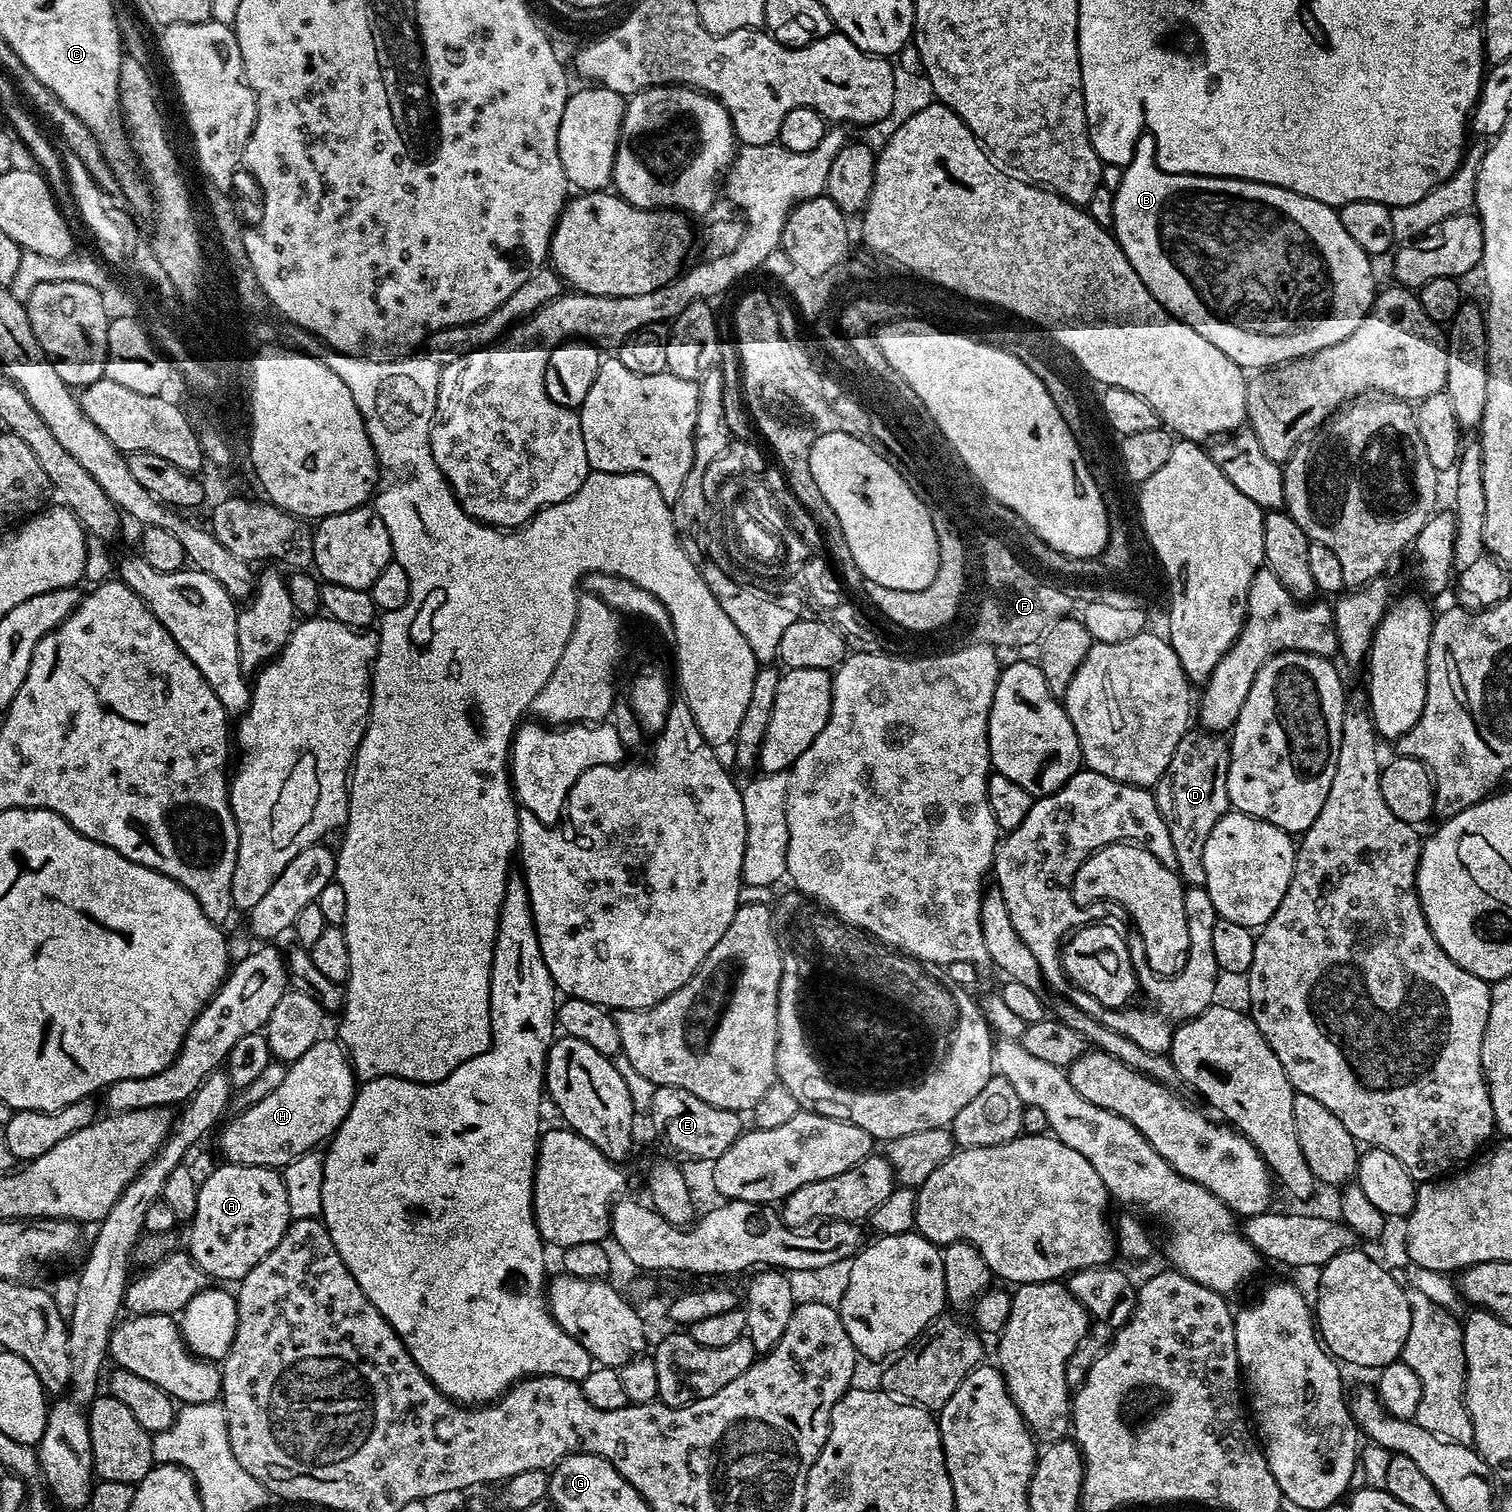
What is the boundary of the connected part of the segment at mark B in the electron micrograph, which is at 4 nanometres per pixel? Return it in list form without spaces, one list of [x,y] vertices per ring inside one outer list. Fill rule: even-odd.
[[[1137,151],[1130,163],[1123,165],[1120,185],[1114,188],[1114,222],[1110,229],[1117,242],[1122,246],[1130,266],[1138,270],[1138,278],[1154,294],[1154,298],[1163,308],[1186,326],[1198,330],[1206,342],[1218,346],[1226,358],[1230,358],[1238,367],[1245,370],[1263,370],[1287,360],[1297,360],[1303,356],[1312,356],[1334,342],[1342,342],[1358,330],[1362,318],[1372,308],[1372,302],[1378,295],[1376,280],[1372,277],[1373,257],[1346,234],[1342,226],[1339,211],[1333,205],[1323,204],[1314,198],[1306,198],[1297,192],[1279,188],[1273,184],[1259,184],[1253,180],[1231,180],[1228,176],[1187,176],[1163,172],[1156,165],[1155,155],[1151,151]]]

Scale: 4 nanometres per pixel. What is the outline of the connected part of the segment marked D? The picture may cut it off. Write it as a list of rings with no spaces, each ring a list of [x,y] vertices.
[[[1190,730],[1178,742],[1178,750],[1174,750],[1170,766],[1155,785],[1156,805],[1167,824],[1167,832],[1172,839],[1171,855],[1185,885],[1203,887],[1205,866],[1202,854],[1206,838],[1210,838],[1210,830],[1214,830],[1216,823],[1230,810],[1226,790],[1229,755],[1230,744],[1223,735],[1207,730]]]

